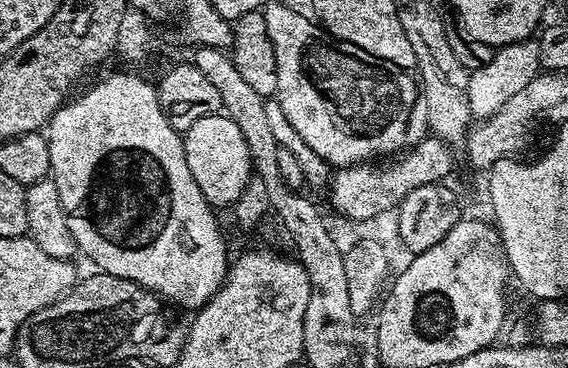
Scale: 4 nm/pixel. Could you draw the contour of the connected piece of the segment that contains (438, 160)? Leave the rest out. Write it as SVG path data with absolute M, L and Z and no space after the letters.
M431 134L406 149L398 158L384 163L387 164L384 168L375 168L379 166L368 162L338 169L332 175L329 185L331 204L341 215L348 216L351 220L371 220L378 212L385 211L390 204L391 207L398 205L405 198L405 194L409 194L417 186L446 181L451 172L447 157L449 151L446 145Z

